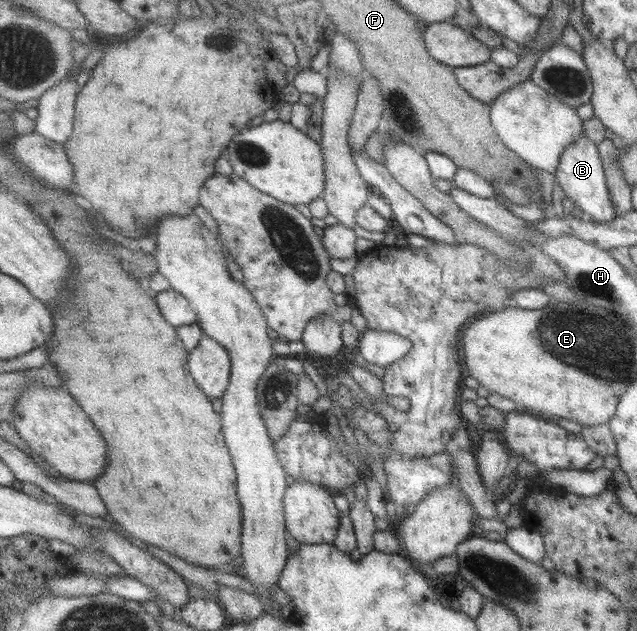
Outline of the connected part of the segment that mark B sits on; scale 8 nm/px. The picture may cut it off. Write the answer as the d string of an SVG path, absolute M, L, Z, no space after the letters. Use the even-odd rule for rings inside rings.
M584 133L574 142L569 143L564 152L561 152L555 175L565 195L584 212L587 212L591 220L607 223L616 218L602 155L599 153L598 145L594 144Z

